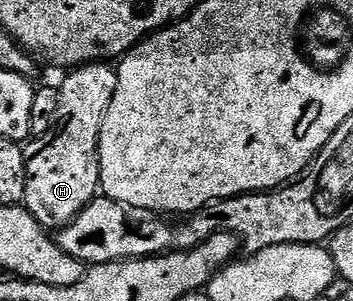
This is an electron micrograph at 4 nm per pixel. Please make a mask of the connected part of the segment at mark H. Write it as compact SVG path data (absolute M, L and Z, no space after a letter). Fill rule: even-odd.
M108 63L81 65L65 77L68 78L58 85L58 115L54 115L50 131L46 131L46 135L41 137L32 137L23 146L28 178L22 204L45 231L59 231L69 225L101 192L98 139L104 113L110 107L110 99L114 99L116 90L116 69Z

